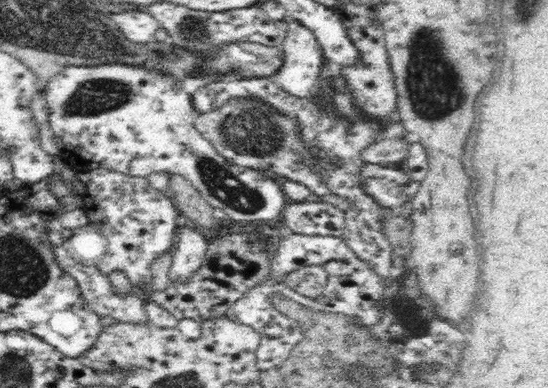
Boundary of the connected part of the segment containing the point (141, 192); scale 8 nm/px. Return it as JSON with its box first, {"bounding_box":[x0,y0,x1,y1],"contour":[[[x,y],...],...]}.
{"bounding_box":[82,168,179,293],"contour":[[[103,168],[91,170],[90,176],[87,193],[82,196],[82,209],[87,215],[95,213],[99,219],[105,219],[98,228],[106,238],[106,252],[95,267],[105,276],[113,271],[123,272],[137,293],[151,289],[151,264],[175,247],[173,237],[178,229],[175,221],[179,209],[171,203],[168,193],[154,189],[143,176]]]}

